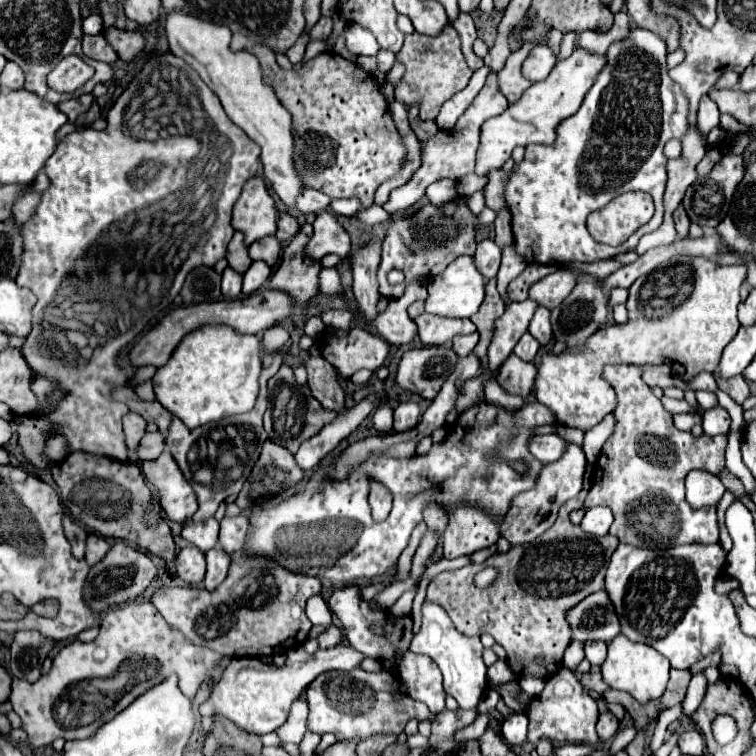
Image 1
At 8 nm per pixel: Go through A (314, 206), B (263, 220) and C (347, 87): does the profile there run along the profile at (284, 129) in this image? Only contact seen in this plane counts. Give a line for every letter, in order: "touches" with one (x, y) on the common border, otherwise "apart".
A: touches (297, 196)
B: touches (266, 182)
C: touches (278, 100)

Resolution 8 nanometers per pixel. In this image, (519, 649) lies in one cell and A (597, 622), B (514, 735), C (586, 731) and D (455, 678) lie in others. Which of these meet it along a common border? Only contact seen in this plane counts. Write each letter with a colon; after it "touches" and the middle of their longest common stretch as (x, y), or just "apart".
A: touches (574, 605)
B: apart
C: touches (554, 673)
D: touches (451, 620)

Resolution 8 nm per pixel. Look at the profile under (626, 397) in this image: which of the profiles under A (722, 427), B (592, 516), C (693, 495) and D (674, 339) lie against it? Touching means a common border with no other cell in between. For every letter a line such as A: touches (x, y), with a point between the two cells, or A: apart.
A: touches (715, 435)
B: touches (610, 510)
C: touches (685, 488)
D: touches (611, 384)

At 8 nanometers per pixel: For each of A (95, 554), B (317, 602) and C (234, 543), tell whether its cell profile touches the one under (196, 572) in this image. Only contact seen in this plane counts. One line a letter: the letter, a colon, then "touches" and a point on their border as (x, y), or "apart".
A: apart
B: apart
C: apart

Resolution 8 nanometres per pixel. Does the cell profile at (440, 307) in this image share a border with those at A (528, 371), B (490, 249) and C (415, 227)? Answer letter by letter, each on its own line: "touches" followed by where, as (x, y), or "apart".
A: apart
B: touches (478, 269)
C: touches (449, 264)

